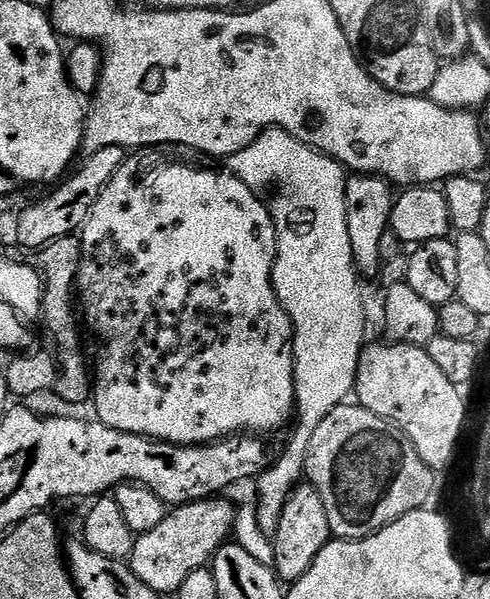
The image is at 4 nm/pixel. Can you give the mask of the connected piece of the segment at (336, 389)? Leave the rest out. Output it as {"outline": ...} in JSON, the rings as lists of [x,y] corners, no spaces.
{"outline":[[[278,127],[268,129],[248,148],[231,154],[228,159],[229,173],[234,174],[248,188],[255,192],[275,188],[274,200],[270,202],[270,211],[278,237],[278,255],[274,261],[274,291],[294,326],[294,404],[298,427],[282,455],[275,457],[263,474],[258,475],[258,514],[250,506],[237,507],[234,515],[233,541],[244,552],[248,552],[260,564],[273,567],[274,540],[271,537],[284,516],[284,504],[303,481],[308,460],[308,444],[316,436],[316,428],[324,424],[328,412],[347,401],[354,394],[354,385],[358,375],[360,356],[366,338],[366,310],[362,307],[362,290],[358,287],[360,275],[354,269],[352,240],[348,240],[348,220],[346,219],[347,171],[340,163],[314,150],[311,146],[296,140],[290,133]]]}

